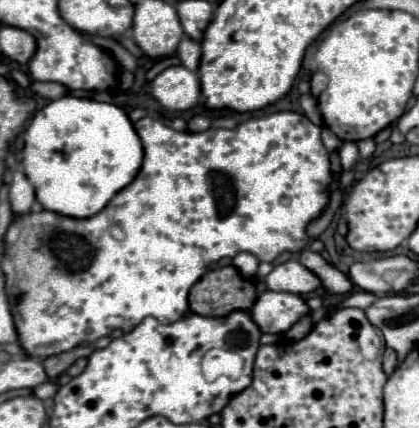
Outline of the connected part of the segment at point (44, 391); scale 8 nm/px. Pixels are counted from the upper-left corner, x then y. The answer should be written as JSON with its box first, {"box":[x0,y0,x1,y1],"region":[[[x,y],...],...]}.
{"box":[33,380,59,400],"region":[[[47,380],[47,382],[43,382],[43,386],[37,386],[37,388],[33,390],[33,394],[35,394],[35,396],[39,396],[41,400],[47,400],[47,398],[53,398],[57,390],[59,390],[59,384],[57,384],[57,382]]]}

